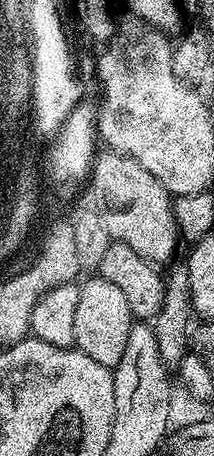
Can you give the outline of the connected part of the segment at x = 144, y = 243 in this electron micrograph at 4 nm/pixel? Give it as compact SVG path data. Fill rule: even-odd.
M115 151L101 152L93 163L91 185L92 197L96 200L95 208L106 223L106 231L112 236L113 241L121 241L126 243L126 247L134 247L134 251L138 251L138 255L142 255L153 263L173 260L171 257L176 253L176 244L181 244L182 241L172 210L173 198L162 187L162 183L158 183L154 179L154 175L150 175L150 171L146 171L146 167L142 167L142 163Z

